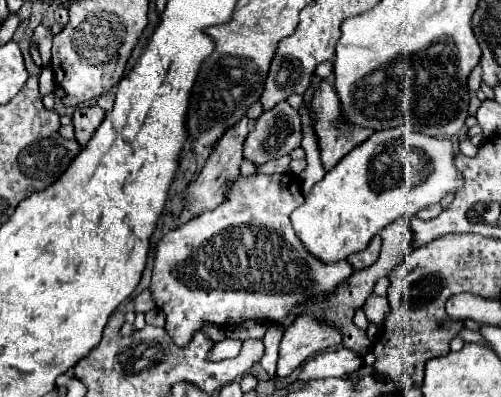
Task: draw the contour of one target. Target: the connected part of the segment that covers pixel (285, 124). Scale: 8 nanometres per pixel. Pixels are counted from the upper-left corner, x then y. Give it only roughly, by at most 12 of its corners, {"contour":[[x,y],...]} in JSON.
{"contour":[[280,102],[256,120],[244,158],[262,166],[300,144],[300,114]]}

